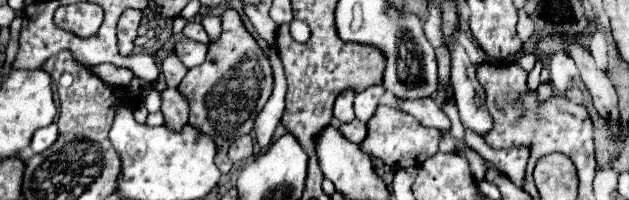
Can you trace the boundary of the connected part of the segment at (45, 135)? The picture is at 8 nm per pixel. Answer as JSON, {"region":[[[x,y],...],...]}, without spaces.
{"region":[[[53,122],[53,124],[45,126],[45,128],[39,128],[39,130],[33,134],[33,138],[31,138],[31,150],[33,150],[35,154],[43,152],[43,150],[47,150],[47,148],[53,144],[55,138],[57,138],[57,124]]]}

